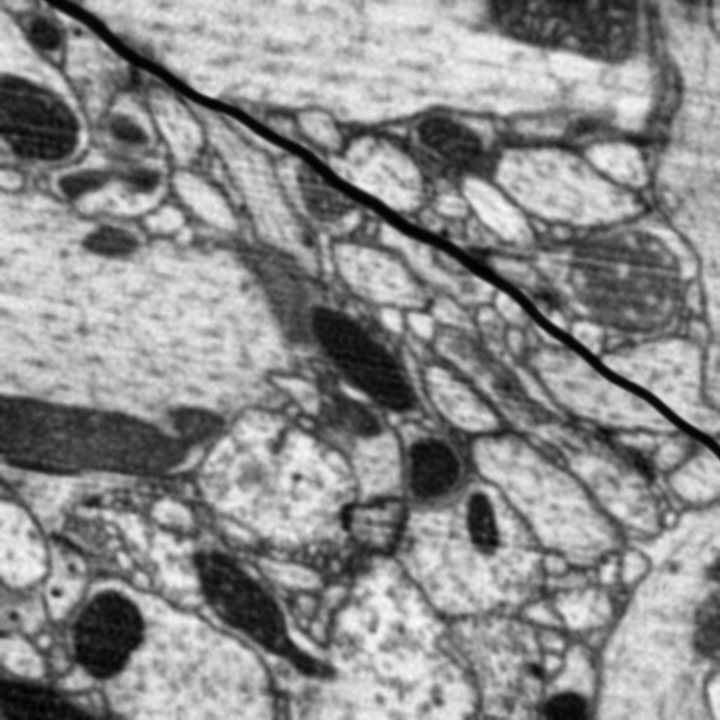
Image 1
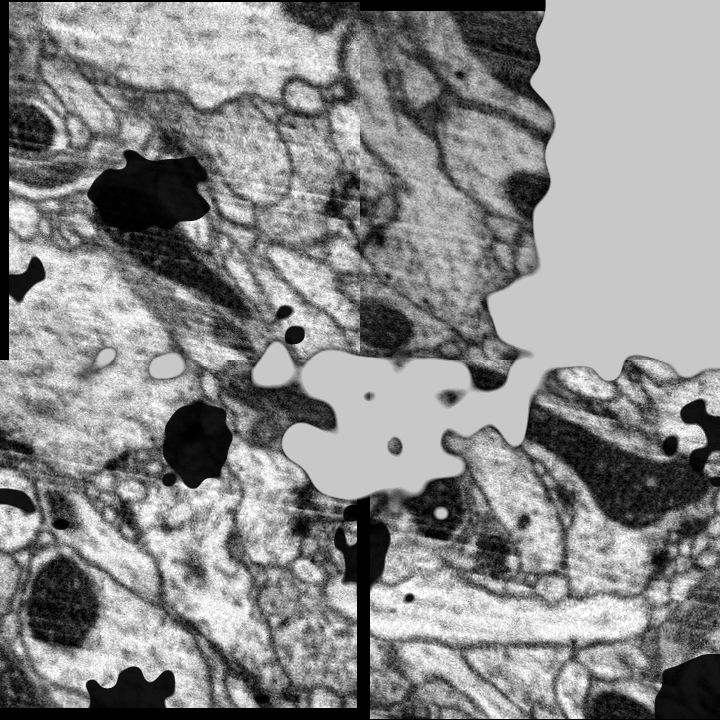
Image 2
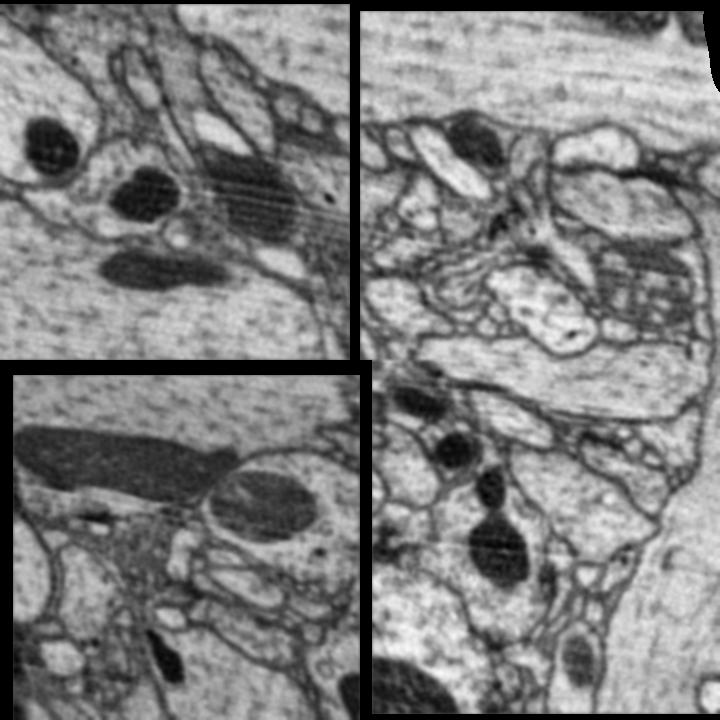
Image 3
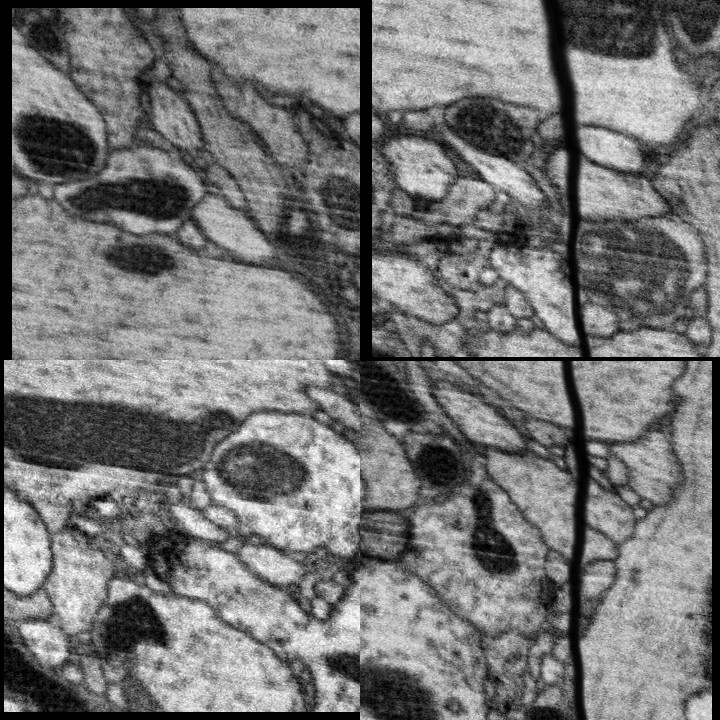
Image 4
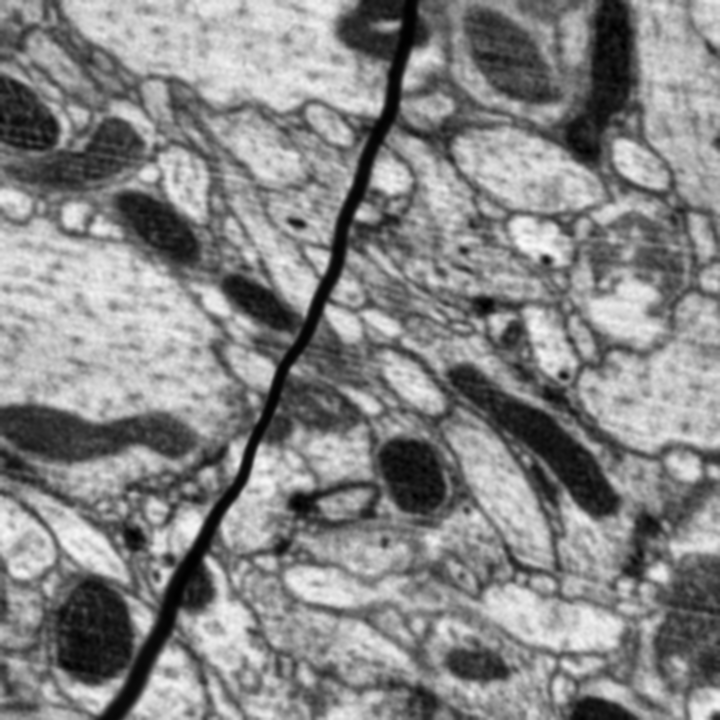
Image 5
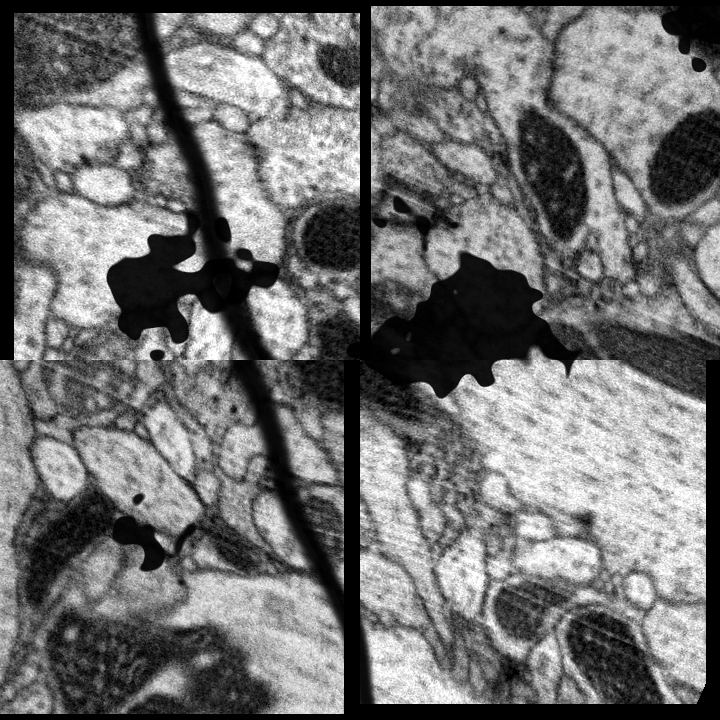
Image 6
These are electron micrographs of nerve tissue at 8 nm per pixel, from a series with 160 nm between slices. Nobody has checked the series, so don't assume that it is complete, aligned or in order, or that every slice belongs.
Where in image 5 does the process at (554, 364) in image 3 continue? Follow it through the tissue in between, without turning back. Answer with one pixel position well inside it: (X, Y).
(692, 386)

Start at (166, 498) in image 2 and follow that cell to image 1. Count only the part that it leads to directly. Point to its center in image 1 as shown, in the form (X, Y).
(377, 717)

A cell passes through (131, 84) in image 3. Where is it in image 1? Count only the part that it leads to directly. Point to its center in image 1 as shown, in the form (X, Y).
(180, 135)

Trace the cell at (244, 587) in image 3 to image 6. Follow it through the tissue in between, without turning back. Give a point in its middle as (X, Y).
(473, 163)

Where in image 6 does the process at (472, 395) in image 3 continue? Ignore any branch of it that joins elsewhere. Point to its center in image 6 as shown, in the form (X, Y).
(281, 328)

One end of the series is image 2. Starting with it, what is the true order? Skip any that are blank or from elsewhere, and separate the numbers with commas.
2, 5, 6, 1, 4, 3

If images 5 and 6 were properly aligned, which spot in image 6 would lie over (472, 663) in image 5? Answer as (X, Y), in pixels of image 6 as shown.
(341, 55)

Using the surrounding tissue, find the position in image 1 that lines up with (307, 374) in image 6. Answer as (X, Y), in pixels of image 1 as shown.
(361, 338)

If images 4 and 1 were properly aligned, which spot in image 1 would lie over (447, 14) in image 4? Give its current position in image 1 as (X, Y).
(416, 24)

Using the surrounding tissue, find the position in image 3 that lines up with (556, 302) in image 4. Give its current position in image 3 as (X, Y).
(541, 321)

